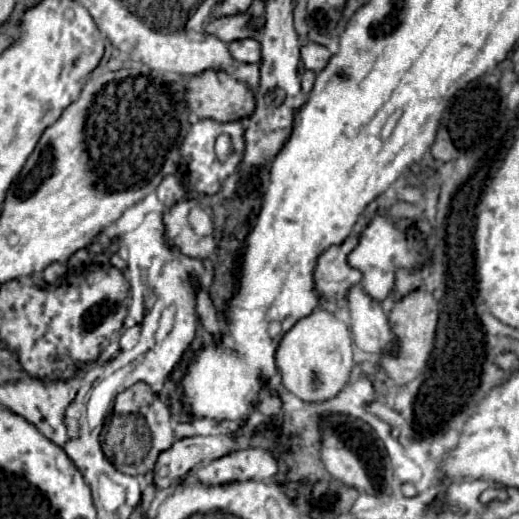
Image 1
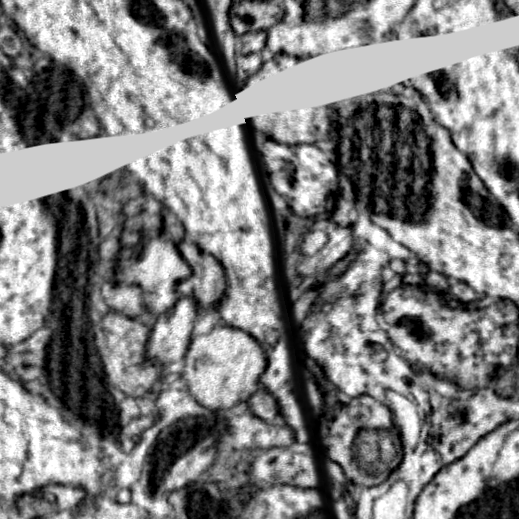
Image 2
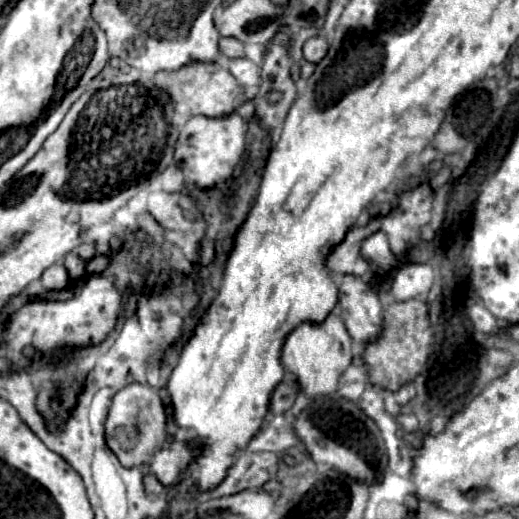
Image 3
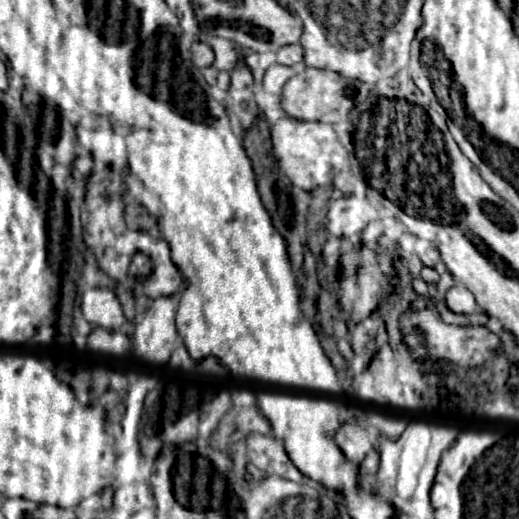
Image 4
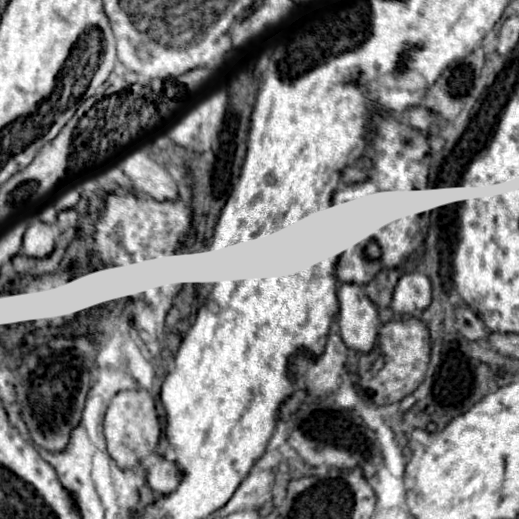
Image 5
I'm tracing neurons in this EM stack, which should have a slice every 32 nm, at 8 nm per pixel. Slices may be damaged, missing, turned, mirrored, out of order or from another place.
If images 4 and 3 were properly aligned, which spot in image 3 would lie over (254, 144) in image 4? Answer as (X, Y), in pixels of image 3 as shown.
(263, 138)

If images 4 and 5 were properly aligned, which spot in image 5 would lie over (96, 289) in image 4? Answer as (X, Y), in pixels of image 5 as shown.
(416, 272)

